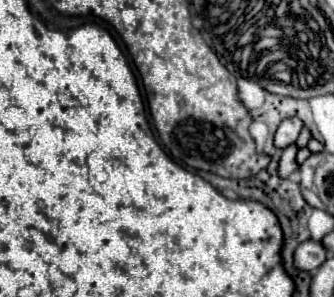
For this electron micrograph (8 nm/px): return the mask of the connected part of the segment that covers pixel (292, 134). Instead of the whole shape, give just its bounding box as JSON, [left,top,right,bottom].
[274,117,302,149]

